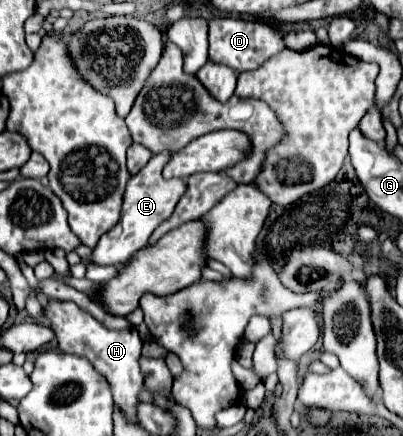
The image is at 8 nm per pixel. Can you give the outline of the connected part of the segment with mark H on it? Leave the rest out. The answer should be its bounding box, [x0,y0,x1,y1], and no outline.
[45,300,143,420]

